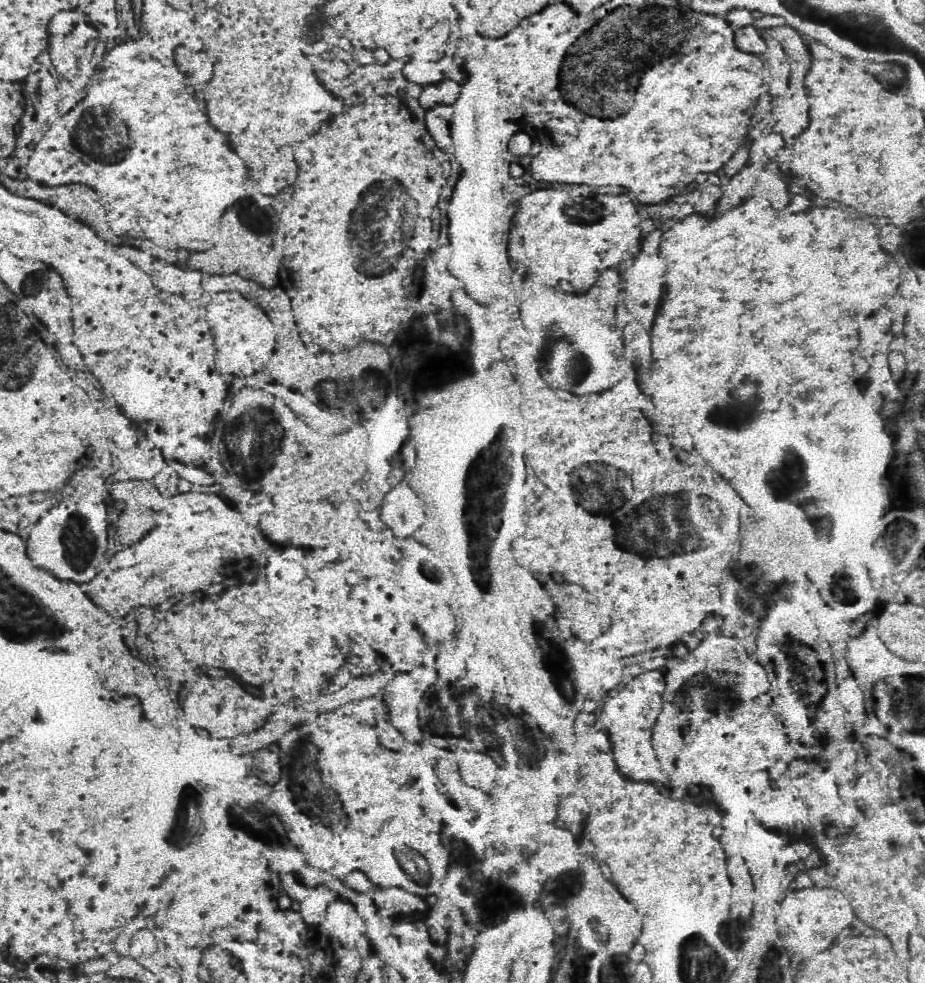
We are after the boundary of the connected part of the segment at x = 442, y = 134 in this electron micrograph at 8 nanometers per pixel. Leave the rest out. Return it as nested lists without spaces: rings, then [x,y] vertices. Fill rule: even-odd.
[[[439,105],[427,111],[427,131],[431,133],[433,141],[437,143],[437,147],[447,153],[447,155],[455,155],[457,147],[451,139],[451,115],[453,115],[453,107],[451,105]]]

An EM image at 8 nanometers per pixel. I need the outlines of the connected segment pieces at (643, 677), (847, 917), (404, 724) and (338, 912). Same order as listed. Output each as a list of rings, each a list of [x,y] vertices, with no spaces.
[[[647,671],[633,677],[627,685],[607,697],[607,701],[599,709],[599,721],[609,731],[611,739],[611,757],[617,763],[619,771],[635,781],[649,781],[649,783],[663,783],[667,777],[653,755],[651,749],[651,727],[656,722],[659,712],[663,708],[661,685],[663,675],[657,671]]]
[[[809,887],[809,889],[787,891],[781,899],[779,913],[785,913],[789,921],[789,941],[785,941],[785,947],[789,949],[791,955],[797,955],[799,959],[807,959],[827,949],[829,943],[853,921],[851,907],[843,901],[841,893],[831,887],[827,889]]]
[[[415,665],[405,673],[395,673],[385,685],[389,723],[401,731],[407,741],[421,737],[419,701],[431,683],[435,683],[435,671],[423,665]]]
[[[333,901],[325,915],[325,931],[331,939],[339,941],[341,945],[345,941],[359,943],[361,931],[359,931],[359,915],[347,901]]]

